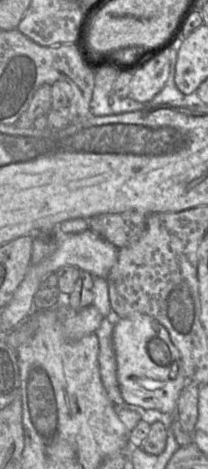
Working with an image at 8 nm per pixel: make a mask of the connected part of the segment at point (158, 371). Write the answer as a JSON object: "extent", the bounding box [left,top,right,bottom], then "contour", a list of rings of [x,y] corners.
{"extent":[113,314,186,416],"contour":[[[132,314],[116,322],[113,345],[117,379],[124,401],[145,411],[156,411],[162,416],[173,415],[186,386],[186,378],[180,352],[167,329],[149,315]]]}

